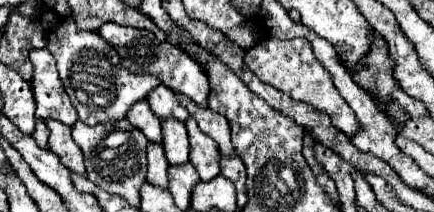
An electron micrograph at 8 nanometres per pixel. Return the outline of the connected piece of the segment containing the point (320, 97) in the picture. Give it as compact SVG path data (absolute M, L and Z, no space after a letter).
M265 38L247 52L245 64L251 68L251 72L265 84L271 84L279 88L281 92L289 94L293 100L311 104L313 108L327 112L333 126L345 132L347 136L357 130L357 122L353 122L353 110L349 110L349 104L341 98L337 92L329 72L317 62L311 50L311 42L307 38L293 38L293 40L279 40L279 38Z

